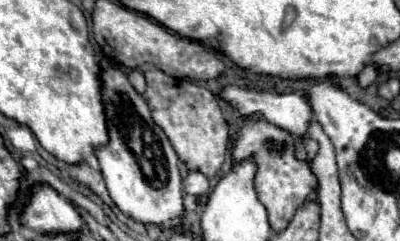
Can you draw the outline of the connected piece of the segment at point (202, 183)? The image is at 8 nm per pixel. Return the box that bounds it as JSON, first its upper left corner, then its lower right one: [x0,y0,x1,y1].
[182,170,210,196]

